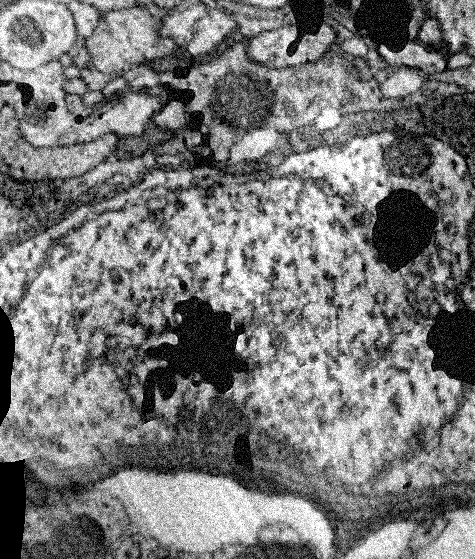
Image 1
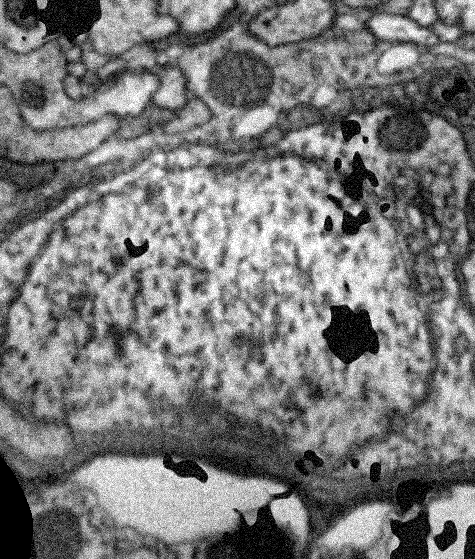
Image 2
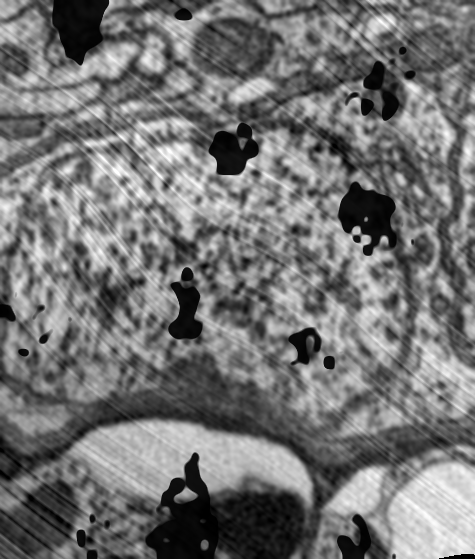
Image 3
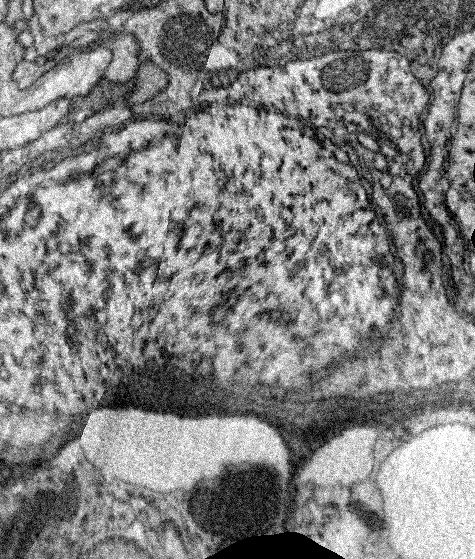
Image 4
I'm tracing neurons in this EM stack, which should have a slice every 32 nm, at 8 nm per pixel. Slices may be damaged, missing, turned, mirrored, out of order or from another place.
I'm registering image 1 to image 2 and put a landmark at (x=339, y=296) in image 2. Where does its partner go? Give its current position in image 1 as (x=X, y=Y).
(x=338, y=320)

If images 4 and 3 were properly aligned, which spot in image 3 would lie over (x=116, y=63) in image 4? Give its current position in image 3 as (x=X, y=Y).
(x=147, y=58)

